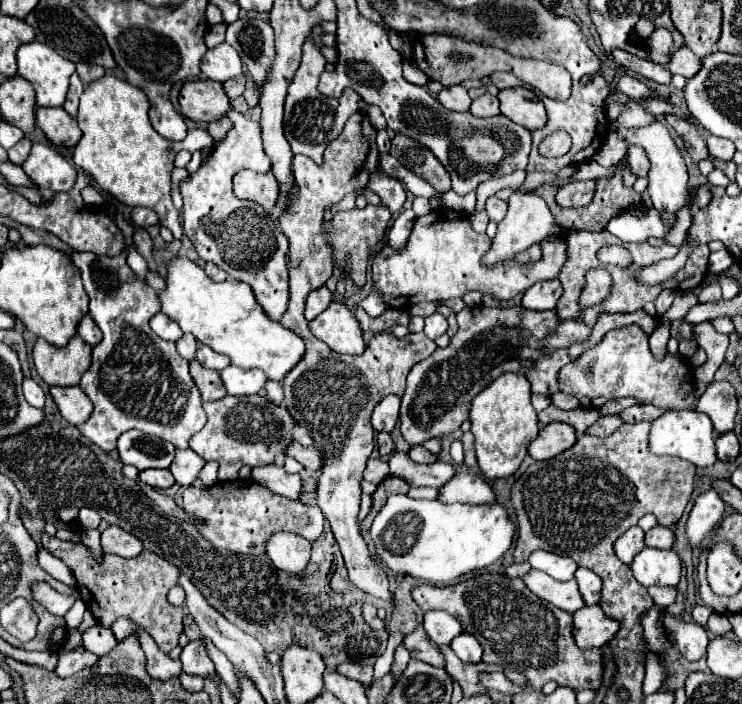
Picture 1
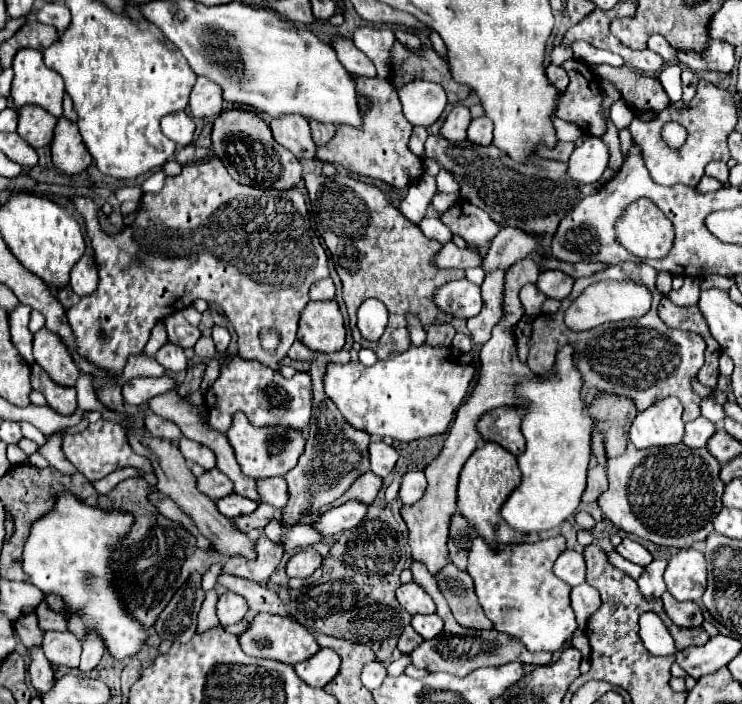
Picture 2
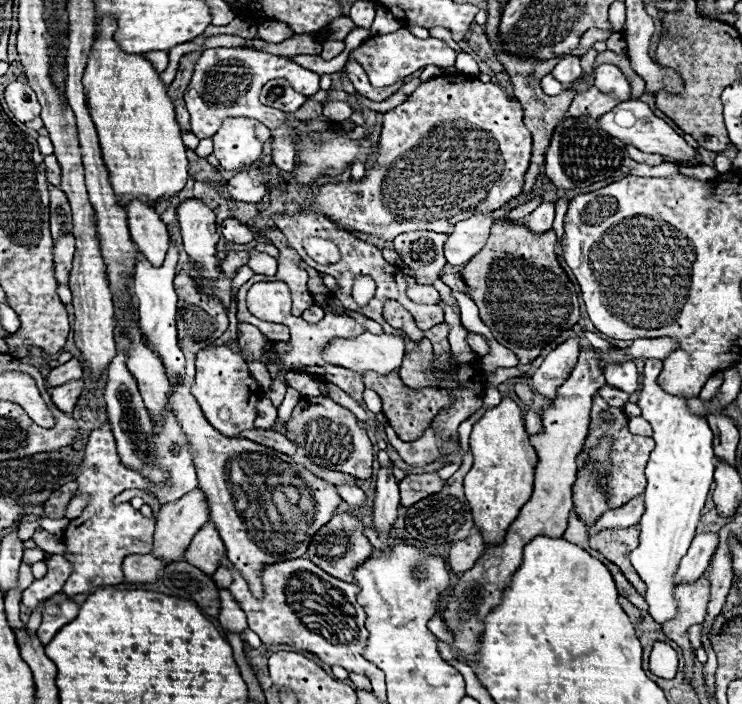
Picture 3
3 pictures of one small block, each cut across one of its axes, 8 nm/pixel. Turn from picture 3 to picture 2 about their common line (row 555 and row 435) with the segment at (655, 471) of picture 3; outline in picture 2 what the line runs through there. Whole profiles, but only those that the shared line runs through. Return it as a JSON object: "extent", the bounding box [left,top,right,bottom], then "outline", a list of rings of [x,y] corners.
{"extent":[630,398,684,448],"outline":[[[664,398],[652,408],[638,412],[630,428],[632,444],[638,448],[672,446],[684,438],[682,406],[678,398]]]}

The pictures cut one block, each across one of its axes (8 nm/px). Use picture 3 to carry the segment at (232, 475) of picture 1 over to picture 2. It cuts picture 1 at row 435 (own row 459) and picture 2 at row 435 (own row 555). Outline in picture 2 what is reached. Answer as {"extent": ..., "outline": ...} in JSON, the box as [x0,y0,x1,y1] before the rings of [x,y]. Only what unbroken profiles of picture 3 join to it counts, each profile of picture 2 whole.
{"extent":[226,412,306,478],"outline":[[[236,412],[232,416],[232,424],[230,424],[226,436],[228,436],[228,442],[232,444],[232,448],[236,452],[236,460],[240,464],[242,472],[248,474],[250,478],[284,476],[288,470],[292,470],[292,466],[296,466],[300,454],[304,452],[304,442],[306,442],[304,434],[300,430],[286,428],[286,426],[256,428],[240,412]]]}

